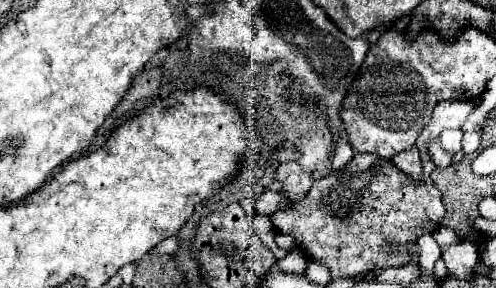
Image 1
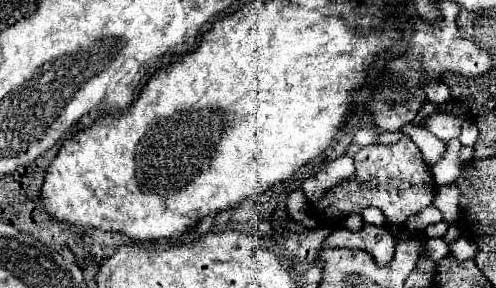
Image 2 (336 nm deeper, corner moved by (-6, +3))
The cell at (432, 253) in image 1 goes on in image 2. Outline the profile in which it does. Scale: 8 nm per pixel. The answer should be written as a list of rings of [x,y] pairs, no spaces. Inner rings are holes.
[[[442,220],[441,222],[431,224],[425,229],[425,233],[429,238],[441,238],[446,233],[451,224]]]

